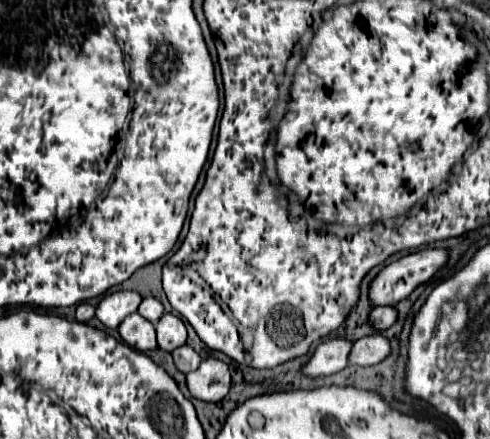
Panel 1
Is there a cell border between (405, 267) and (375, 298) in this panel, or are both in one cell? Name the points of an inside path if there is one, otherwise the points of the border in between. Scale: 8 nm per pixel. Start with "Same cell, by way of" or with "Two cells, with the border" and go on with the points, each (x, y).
Same cell, by way of (388, 285), (385, 293)

